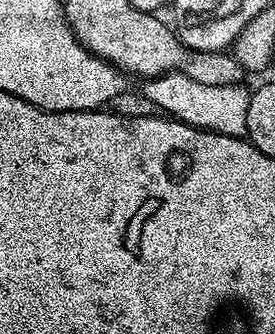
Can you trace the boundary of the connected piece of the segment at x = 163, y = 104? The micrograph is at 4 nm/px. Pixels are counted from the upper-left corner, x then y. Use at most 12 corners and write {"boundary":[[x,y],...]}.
{"boundary":[[180,72],[144,83],[170,119],[247,135],[250,91],[199,84]]}

